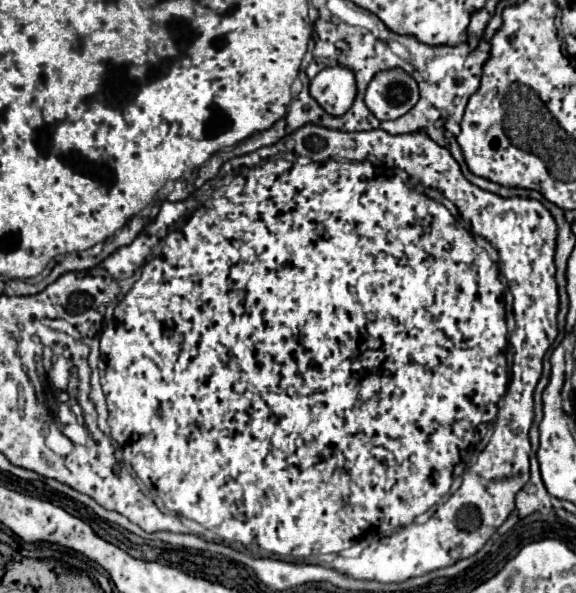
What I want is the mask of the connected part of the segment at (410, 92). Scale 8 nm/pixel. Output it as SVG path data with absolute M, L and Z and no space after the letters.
M402 68L378 72L366 90L366 106L380 120L396 120L418 102L418 84Z

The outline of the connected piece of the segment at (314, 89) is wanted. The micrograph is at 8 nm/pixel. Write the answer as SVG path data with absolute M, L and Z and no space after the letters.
M330 66L310 82L310 94L332 116L342 116L356 98L356 76L348 66Z

